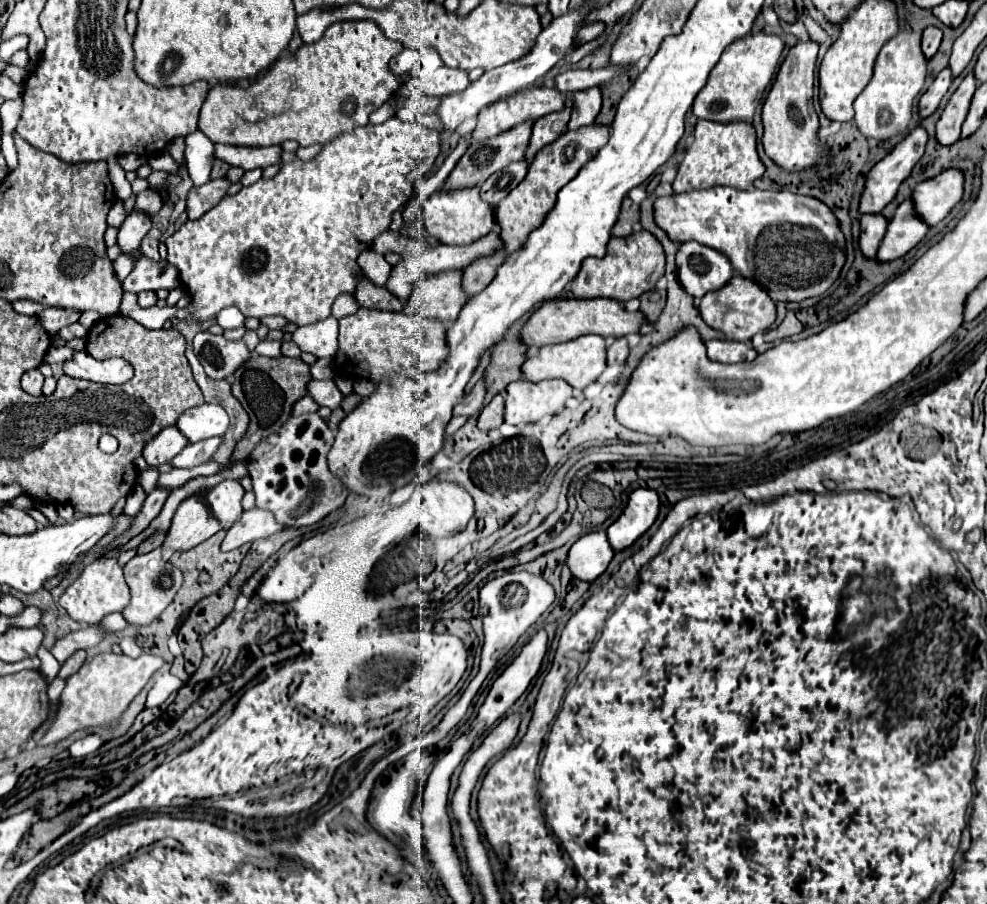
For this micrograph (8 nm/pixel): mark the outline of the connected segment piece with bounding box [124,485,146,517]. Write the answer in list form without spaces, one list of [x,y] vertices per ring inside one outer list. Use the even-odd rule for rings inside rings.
[[[136,485],[134,489],[132,489],[132,495],[128,495],[128,499],[126,499],[126,505],[124,505],[124,515],[128,515],[128,517],[132,517],[134,513],[138,513],[140,511],[140,507],[142,507],[142,503],[144,503],[144,491],[142,491],[142,487],[140,485]]]

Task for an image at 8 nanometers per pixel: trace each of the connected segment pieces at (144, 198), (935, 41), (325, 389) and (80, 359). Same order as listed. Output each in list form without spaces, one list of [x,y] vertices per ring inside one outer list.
[[[146,189],[146,191],[142,191],[142,193],[136,195],[134,211],[144,213],[144,215],[154,215],[154,213],[158,213],[160,207],[162,207],[162,197],[158,195],[158,191]]]
[[[936,27],[924,29],[924,35],[922,35],[922,53],[926,55],[926,59],[934,57],[934,53],[940,47],[940,41],[942,41],[942,31],[940,29],[936,29]]]
[[[312,379],[308,383],[308,393],[312,395],[312,399],[318,403],[318,405],[324,405],[324,407],[330,407],[330,409],[336,409],[344,395],[338,391],[334,379]]]
[[[80,351],[80,353],[74,353],[74,357],[64,363],[64,375],[74,379],[94,381],[94,383],[120,385],[132,379],[132,365],[124,359],[96,361],[86,351]]]

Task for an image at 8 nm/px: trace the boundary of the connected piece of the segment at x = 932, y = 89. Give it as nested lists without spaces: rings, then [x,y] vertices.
[[[948,69],[940,71],[940,75],[934,79],[934,83],[928,87],[928,91],[926,91],[926,93],[920,97],[920,101],[918,101],[918,115],[920,115],[920,119],[932,115],[932,113],[938,109],[938,105],[940,105],[942,97],[946,95],[950,83],[952,83],[950,71],[948,71]]]

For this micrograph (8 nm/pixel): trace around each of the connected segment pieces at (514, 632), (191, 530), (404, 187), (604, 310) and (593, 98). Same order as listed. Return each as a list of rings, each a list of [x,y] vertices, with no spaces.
[[[508,571],[500,577],[490,579],[482,589],[480,589],[480,617],[484,621],[484,647],[482,647],[482,661],[480,661],[480,671],[478,675],[472,679],[472,683],[466,687],[466,691],[462,693],[462,697],[456,701],[454,707],[448,709],[448,713],[442,717],[442,721],[426,735],[418,737],[418,747],[430,747],[436,745],[440,739],[444,739],[448,735],[448,731],[452,727],[458,725],[458,721],[464,717],[466,709],[470,707],[474,695],[478,693],[478,689],[482,686],[482,681],[486,679],[486,675],[494,669],[496,661],[506,655],[516,641],[520,639],[520,635],[532,625],[536,623],[536,619],[552,605],[554,601],[554,589],[552,585],[542,577],[542,575],[532,575],[526,571]]]
[[[192,495],[180,503],[172,517],[172,525],[166,531],[166,539],[160,549],[172,551],[188,551],[198,543],[206,541],[222,527],[208,515],[208,507],[204,507],[204,497]]]
[[[390,117],[388,121],[384,121],[380,125],[364,125],[364,127],[356,127],[352,133],[342,133],[334,141],[326,143],[322,147],[322,151],[312,161],[306,161],[304,163],[300,159],[294,159],[292,163],[282,163],[280,165],[280,171],[272,179],[260,179],[260,181],[256,181],[250,187],[242,187],[240,193],[236,193],[234,197],[226,195],[214,209],[210,209],[198,221],[186,221],[172,237],[168,237],[164,241],[166,243],[166,253],[168,253],[166,255],[166,261],[172,263],[174,267],[178,267],[180,279],[184,279],[184,287],[188,289],[188,293],[192,297],[192,301],[190,301],[190,305],[186,309],[178,309],[176,306],[141,308],[132,299],[130,293],[124,293],[118,313],[124,315],[124,317],[134,319],[140,325],[146,325],[148,329],[160,329],[170,317],[180,317],[180,319],[186,319],[186,321],[204,321],[204,319],[216,317],[218,311],[222,311],[224,307],[230,307],[230,305],[238,307],[244,317],[262,319],[266,315],[280,315],[280,317],[288,319],[288,323],[296,323],[296,325],[308,325],[308,323],[326,319],[326,317],[330,317],[330,307],[332,307],[332,303],[334,303],[334,299],[338,295],[342,295],[342,293],[354,293],[356,291],[356,285],[360,281],[360,267],[356,263],[358,255],[362,251],[370,249],[372,243],[374,243],[374,239],[382,231],[388,229],[388,225],[392,223],[392,213],[412,197],[414,181],[420,175],[426,175],[432,169],[438,153],[440,153],[440,133],[438,131],[426,129],[426,127],[418,125],[418,123],[404,123],[404,121],[396,119],[396,117]]]
[[[552,299],[546,301],[540,309],[536,309],[530,319],[524,323],[520,331],[520,339],[526,347],[542,347],[550,343],[564,343],[584,333],[596,333],[604,339],[610,337],[624,337],[628,333],[638,333],[640,327],[646,323],[640,311],[628,313],[622,305],[614,299]]]
[[[598,87],[574,93],[574,109],[568,129],[580,129],[584,125],[592,125],[596,115],[600,113],[600,107],[602,107],[602,95]]]

